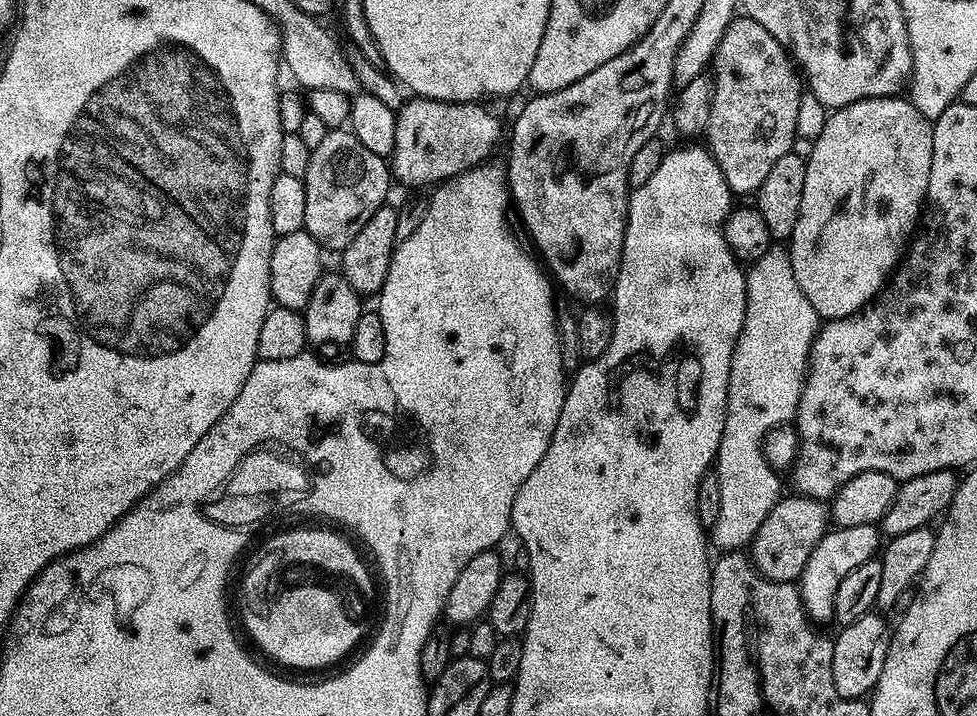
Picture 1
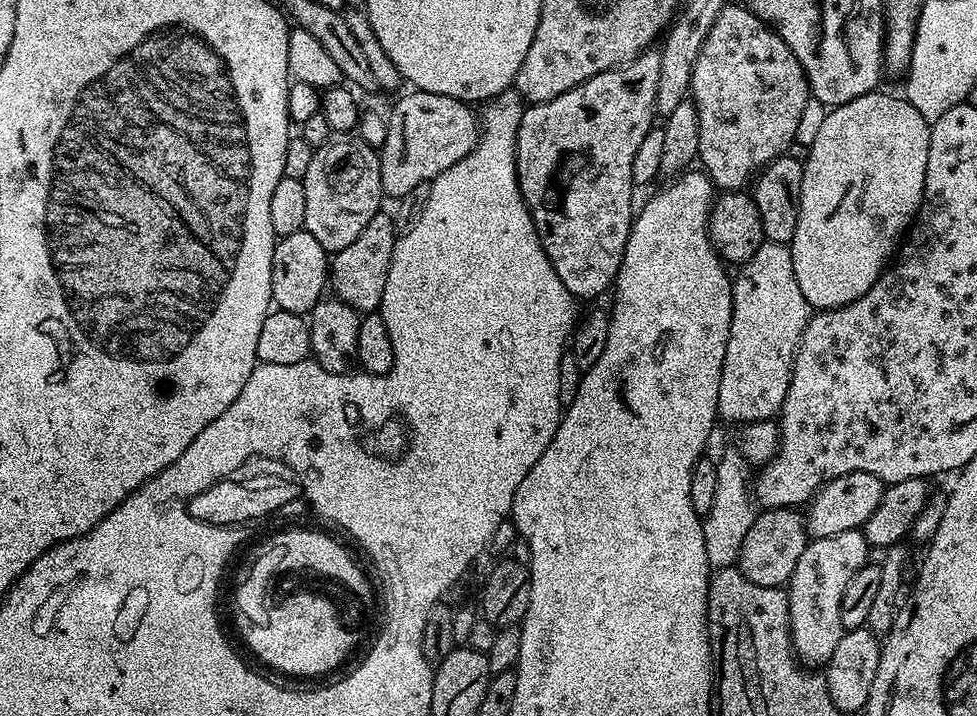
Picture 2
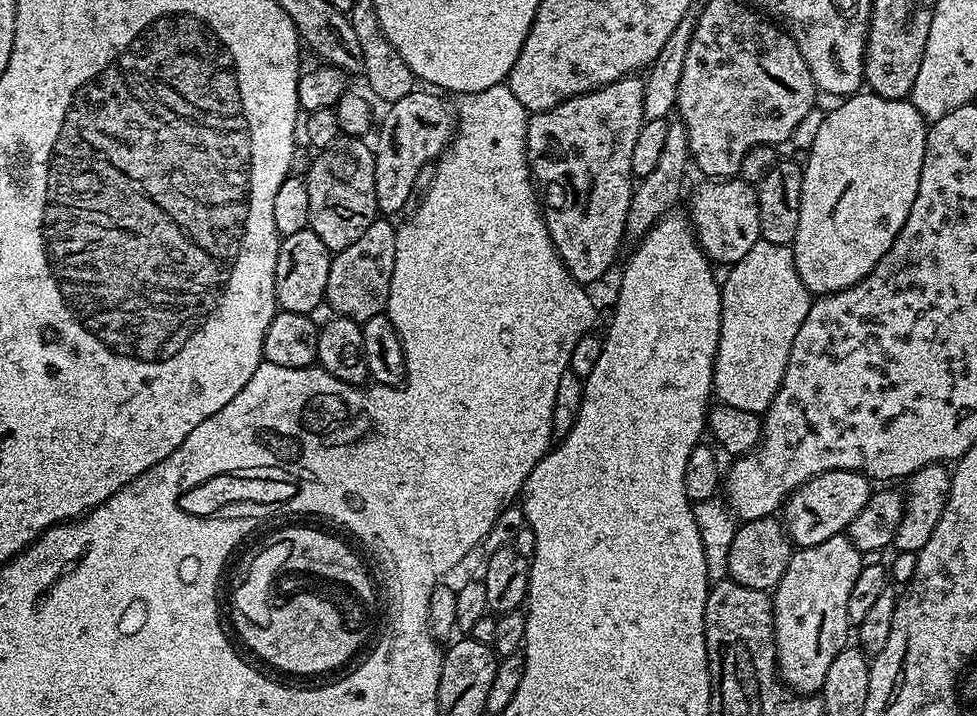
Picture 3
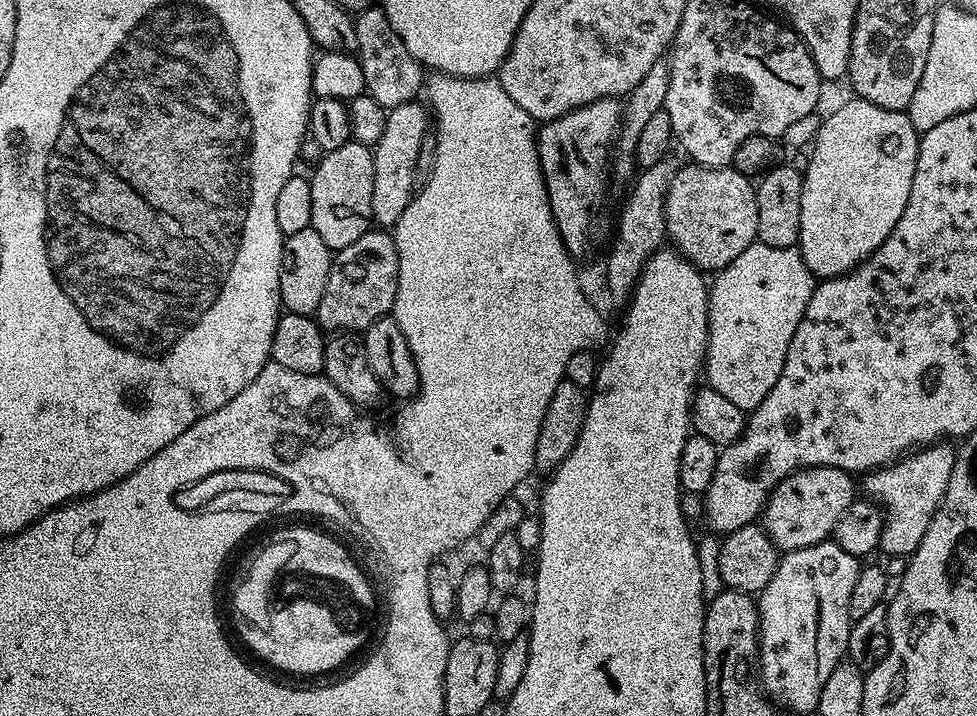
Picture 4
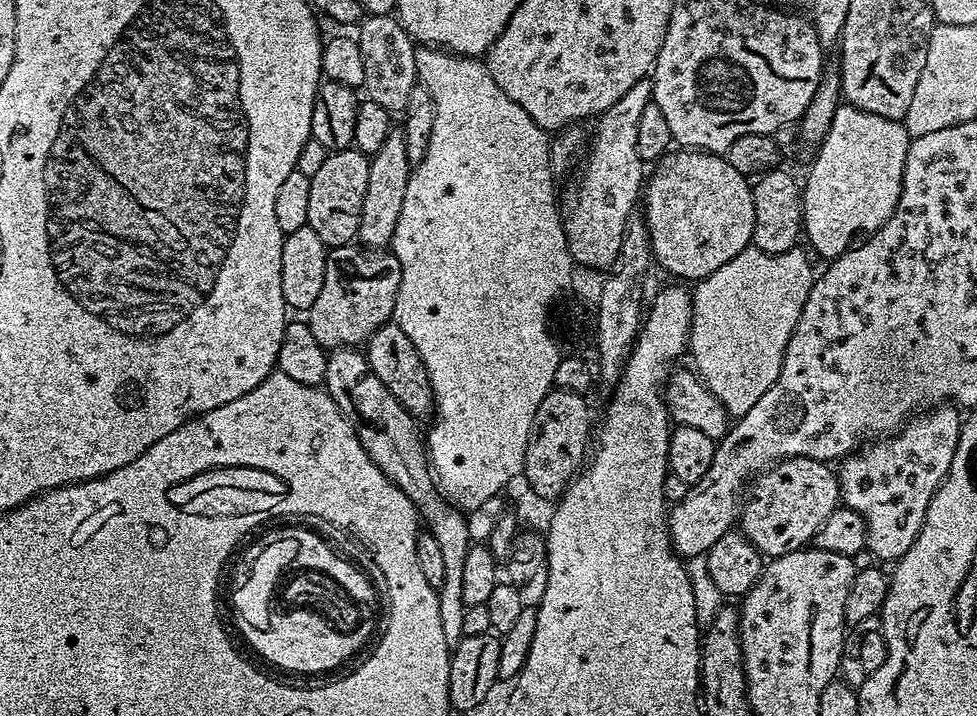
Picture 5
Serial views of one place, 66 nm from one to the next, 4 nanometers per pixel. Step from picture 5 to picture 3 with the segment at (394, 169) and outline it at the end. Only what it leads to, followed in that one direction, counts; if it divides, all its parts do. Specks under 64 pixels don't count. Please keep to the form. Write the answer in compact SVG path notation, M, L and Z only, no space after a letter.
M413 90L406 94L406 98L398 98L398 102L388 104L388 113L381 124L379 121L378 131L375 133L374 194L376 207L384 214L403 213L404 203L409 197L418 170L427 163L439 160L452 143L454 112L450 104L443 100L443 95L435 91L420 91Z

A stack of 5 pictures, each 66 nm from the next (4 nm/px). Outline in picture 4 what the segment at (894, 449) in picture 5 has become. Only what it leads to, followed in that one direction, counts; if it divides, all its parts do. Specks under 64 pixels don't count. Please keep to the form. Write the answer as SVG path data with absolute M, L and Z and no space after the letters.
M941 442L935 446L913 450L907 456L902 456L892 464L887 464L885 468L877 468L863 477L863 495L874 500L884 510L884 529L879 547L881 553L907 558L918 550L918 542L922 542L926 530L930 530L930 522L940 509L941 502L944 501L946 486L950 482L950 474L954 470L957 449L951 448L950 445L951 443Z

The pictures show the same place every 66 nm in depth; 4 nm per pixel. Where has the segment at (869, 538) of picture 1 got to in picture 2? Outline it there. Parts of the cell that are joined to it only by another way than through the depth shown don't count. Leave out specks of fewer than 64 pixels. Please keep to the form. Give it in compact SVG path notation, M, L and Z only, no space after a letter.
M859 528L830 538L809 539L806 550L802 550L802 558L798 558L798 566L794 566L794 574L786 588L792 648L801 664L824 666L830 654L834 654L834 646L838 646L846 631L842 626L842 594L846 586L850 586L850 578L869 563L868 552L868 539Z

